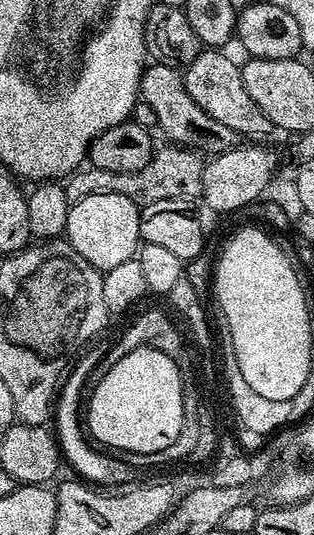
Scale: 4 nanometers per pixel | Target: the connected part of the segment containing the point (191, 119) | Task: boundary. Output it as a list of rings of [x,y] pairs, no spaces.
[[[161,61],[151,62],[142,72],[140,99],[156,113],[157,130],[163,131],[170,138],[167,140],[171,144],[201,152],[202,146],[206,143],[210,153],[229,151],[231,147],[235,146],[234,131],[228,129],[228,125],[220,125],[220,121],[212,121],[212,117],[208,117],[208,113],[204,113],[204,109],[200,109],[200,105],[196,105],[196,101],[192,101],[186,88],[183,72],[177,66]]]

